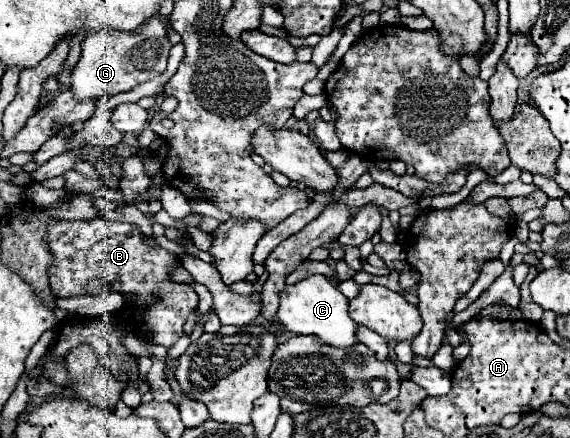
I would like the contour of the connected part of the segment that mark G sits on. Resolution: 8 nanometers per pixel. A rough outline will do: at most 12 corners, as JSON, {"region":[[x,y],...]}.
{"region":[[155,16],[139,32],[95,32],[71,72],[75,100],[105,100],[165,72]]}

